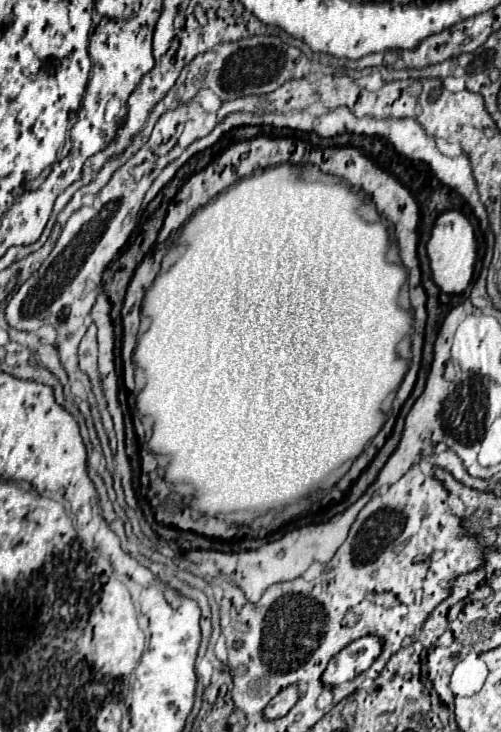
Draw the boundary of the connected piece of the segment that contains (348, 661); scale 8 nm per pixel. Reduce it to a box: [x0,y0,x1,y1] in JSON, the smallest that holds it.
[324,634,382,686]

